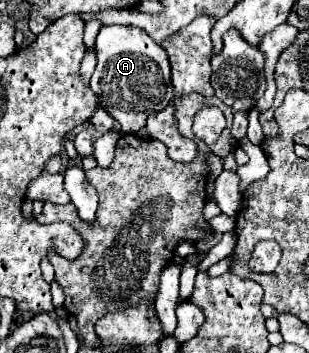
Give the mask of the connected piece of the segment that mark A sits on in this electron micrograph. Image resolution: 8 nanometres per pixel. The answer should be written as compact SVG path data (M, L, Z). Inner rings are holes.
M103 26L95 40L97 68L91 76L91 90L119 124L121 132L137 132L151 112L163 110L175 96L167 52L137 26Z

